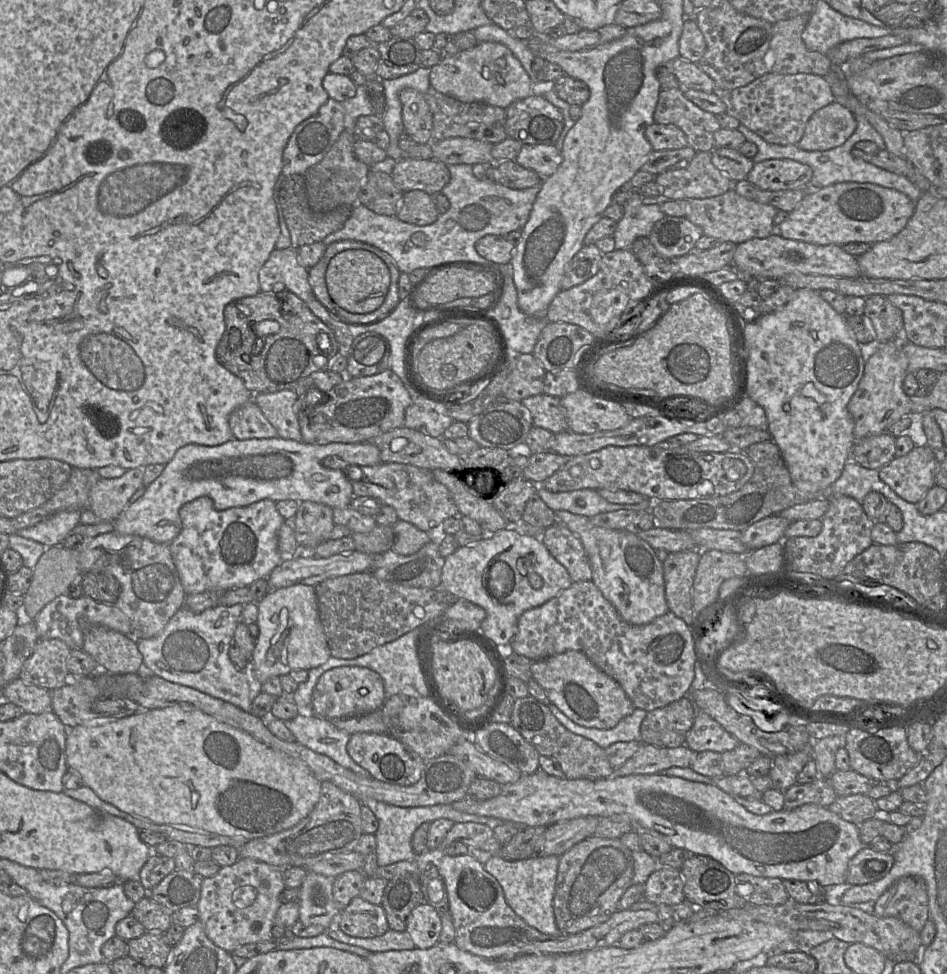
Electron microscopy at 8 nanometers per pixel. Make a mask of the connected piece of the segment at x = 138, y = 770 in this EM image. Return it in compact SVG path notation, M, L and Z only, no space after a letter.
M170 706L141 710L138 713L99 726L75 726L67 728L66 761L68 768L80 775L84 785L90 787L101 799L134 817L145 818L157 824L190 826L210 833L248 840L266 837L289 829L307 817L319 801L321 781L300 759L272 749L249 733L221 722L216 718L192 708Z

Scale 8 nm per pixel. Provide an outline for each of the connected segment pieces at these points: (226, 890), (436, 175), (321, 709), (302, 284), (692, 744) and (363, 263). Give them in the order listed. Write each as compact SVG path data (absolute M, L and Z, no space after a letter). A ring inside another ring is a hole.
M239 858L233 865L221 867L216 875L203 878L197 908L207 937L229 953L246 944L274 941L272 928L275 925L276 913L282 904L280 895L285 889L283 868L252 858Z
M404 156L395 162L391 177L402 191L420 190L429 195L441 192L450 180L450 172L443 162L434 159L414 159Z
M340 666L321 675L312 694L313 715L337 720L365 715L379 710L386 700L382 677L374 670L361 666Z
M292 247L287 249L274 249L259 271L260 292L280 293L283 291L281 301L283 305L294 303L294 300L285 295L285 290L290 291L301 299L304 303L309 302L313 297L313 292L308 281L308 269L298 260L297 249Z
M697 711L685 745L694 752L715 751L723 753L738 746L740 742L704 711Z
M361 249L344 250L329 262L325 273L328 294L339 308L350 313L366 314L384 302L390 286L390 272L377 255Z

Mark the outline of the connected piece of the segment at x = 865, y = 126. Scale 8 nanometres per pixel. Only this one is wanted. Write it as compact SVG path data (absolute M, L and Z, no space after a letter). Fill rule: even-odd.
M854 114L854 116L857 122L857 127L854 133L841 146L824 151L803 150L795 144L779 145L769 143L741 123L738 127L738 131L745 136L746 140L757 146L757 153L752 158L754 163L767 159L793 159L810 166L813 170L813 175L809 186L812 189L820 189L838 182L869 182L898 190L906 194L914 203L916 203L920 199L922 192L906 176L890 172L870 162L852 156L851 149L857 142L862 140L872 141L879 149L885 149L884 139L868 120L862 115Z

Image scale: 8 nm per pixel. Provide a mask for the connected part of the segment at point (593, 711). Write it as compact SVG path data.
M568 650L545 659L531 661L531 673L532 678L546 692L550 703L581 726L611 729L635 709L623 688L582 652Z

